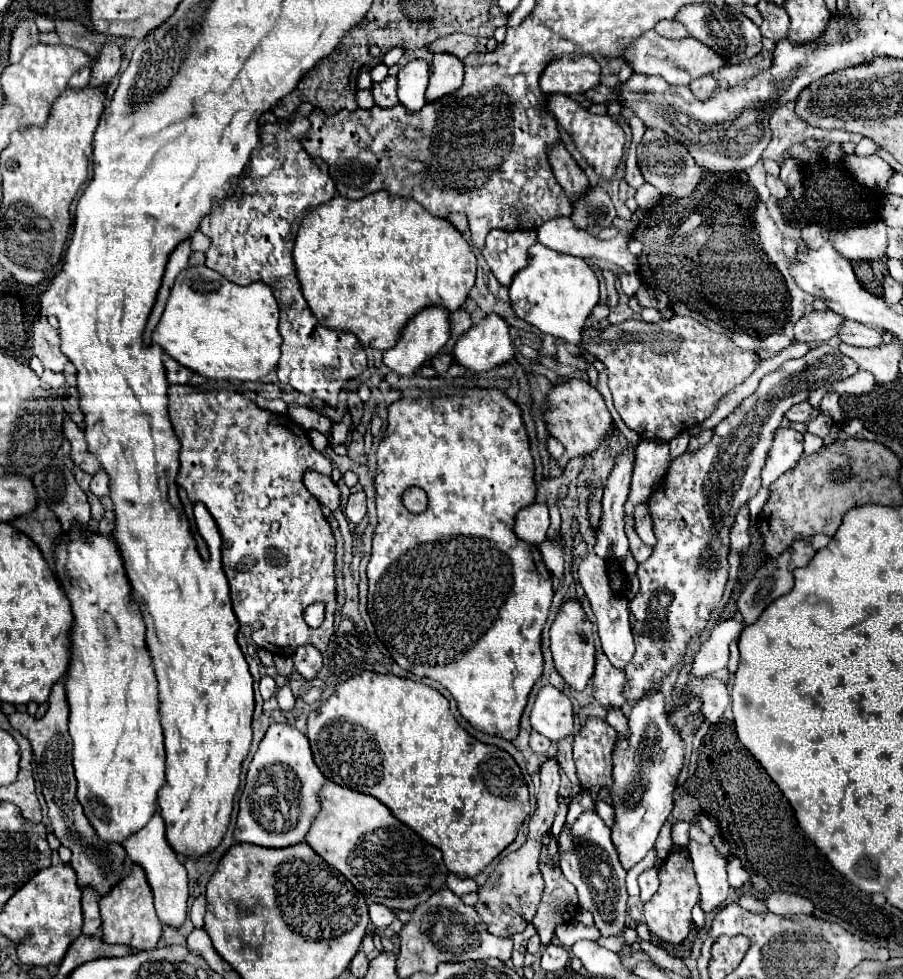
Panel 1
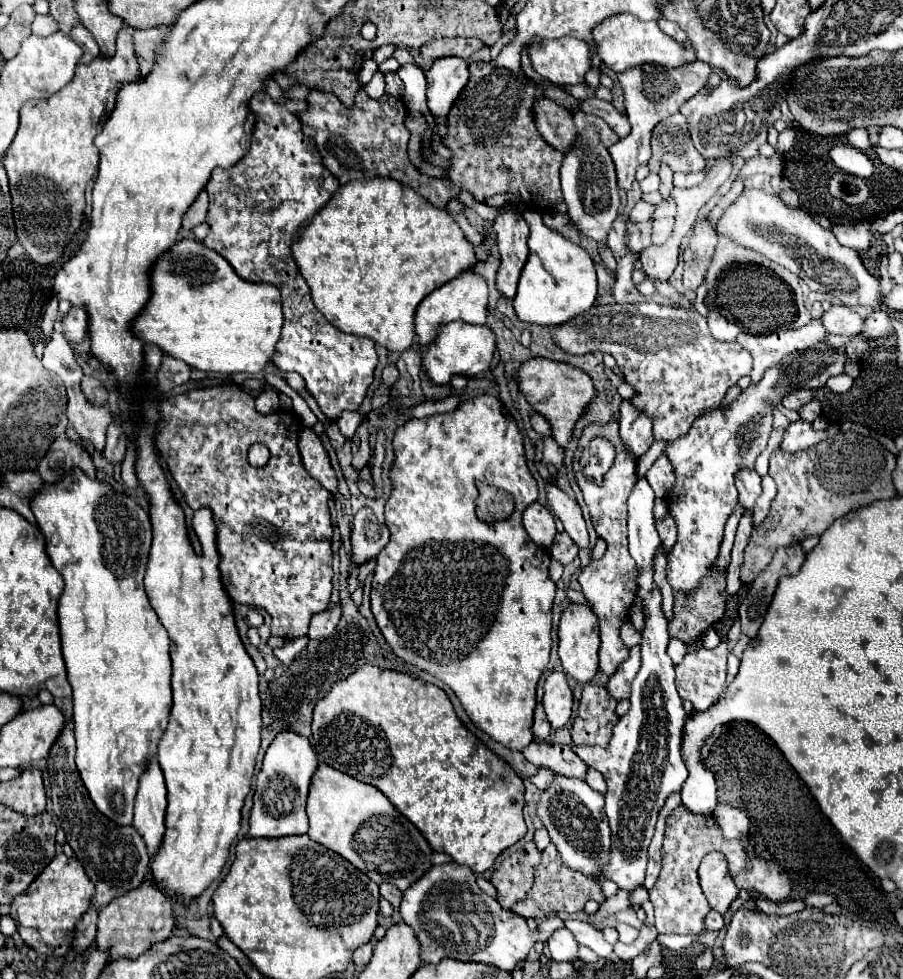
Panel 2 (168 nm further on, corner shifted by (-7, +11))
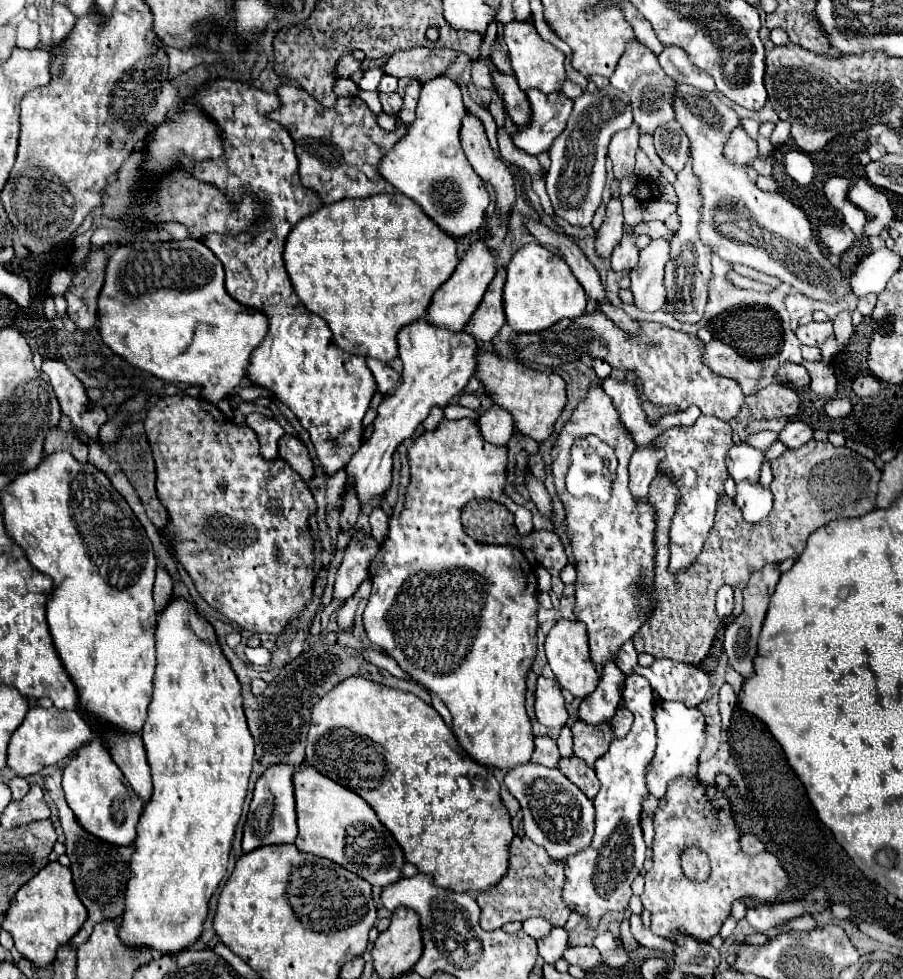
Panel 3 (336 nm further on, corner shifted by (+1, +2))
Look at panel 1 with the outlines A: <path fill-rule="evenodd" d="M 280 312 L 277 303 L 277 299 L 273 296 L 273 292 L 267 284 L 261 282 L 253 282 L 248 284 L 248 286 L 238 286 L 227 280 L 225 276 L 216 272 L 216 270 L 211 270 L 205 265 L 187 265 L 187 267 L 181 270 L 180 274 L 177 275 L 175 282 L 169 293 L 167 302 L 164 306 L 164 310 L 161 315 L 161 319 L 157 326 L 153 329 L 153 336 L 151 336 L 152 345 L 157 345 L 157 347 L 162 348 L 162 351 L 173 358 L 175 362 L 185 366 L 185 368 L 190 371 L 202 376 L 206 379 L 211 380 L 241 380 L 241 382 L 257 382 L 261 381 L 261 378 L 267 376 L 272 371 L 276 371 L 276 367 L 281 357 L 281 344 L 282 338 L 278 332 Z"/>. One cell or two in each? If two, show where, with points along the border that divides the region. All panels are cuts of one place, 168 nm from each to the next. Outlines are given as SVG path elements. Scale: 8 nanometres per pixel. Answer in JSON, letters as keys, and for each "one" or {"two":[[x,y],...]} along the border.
{"A":"one"}

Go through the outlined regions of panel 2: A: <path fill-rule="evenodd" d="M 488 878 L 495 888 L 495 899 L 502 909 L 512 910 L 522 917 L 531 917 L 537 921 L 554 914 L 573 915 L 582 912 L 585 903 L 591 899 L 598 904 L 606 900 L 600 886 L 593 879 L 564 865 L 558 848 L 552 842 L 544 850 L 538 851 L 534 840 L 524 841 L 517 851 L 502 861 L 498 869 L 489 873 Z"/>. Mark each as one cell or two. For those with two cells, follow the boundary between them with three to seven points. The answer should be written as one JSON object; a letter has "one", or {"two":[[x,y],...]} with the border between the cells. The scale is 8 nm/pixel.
{"A":{"two":[[541,851],[540,861],[536,866],[535,875],[528,892],[511,909]]}}

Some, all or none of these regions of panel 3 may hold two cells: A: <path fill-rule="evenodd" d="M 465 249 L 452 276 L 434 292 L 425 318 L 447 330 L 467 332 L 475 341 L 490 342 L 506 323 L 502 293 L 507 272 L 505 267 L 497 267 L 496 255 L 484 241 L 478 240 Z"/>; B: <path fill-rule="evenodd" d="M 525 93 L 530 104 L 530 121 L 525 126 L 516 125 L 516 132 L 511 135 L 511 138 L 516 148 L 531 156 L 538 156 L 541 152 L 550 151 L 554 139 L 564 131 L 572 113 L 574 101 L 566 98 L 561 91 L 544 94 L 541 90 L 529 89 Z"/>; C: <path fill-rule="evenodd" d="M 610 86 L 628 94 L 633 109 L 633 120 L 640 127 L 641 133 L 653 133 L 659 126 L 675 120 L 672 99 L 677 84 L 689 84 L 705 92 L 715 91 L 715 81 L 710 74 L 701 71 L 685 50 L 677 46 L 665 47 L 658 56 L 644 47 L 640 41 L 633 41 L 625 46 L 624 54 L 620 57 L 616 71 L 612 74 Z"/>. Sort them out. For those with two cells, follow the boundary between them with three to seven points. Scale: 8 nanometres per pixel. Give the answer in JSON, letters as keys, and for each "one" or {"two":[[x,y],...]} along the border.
{"A":{"two":[[499,269],[487,285],[479,304],[463,327],[464,330]]},"B":"one","C":{"two":[[657,56],[663,71],[676,82]]}}

